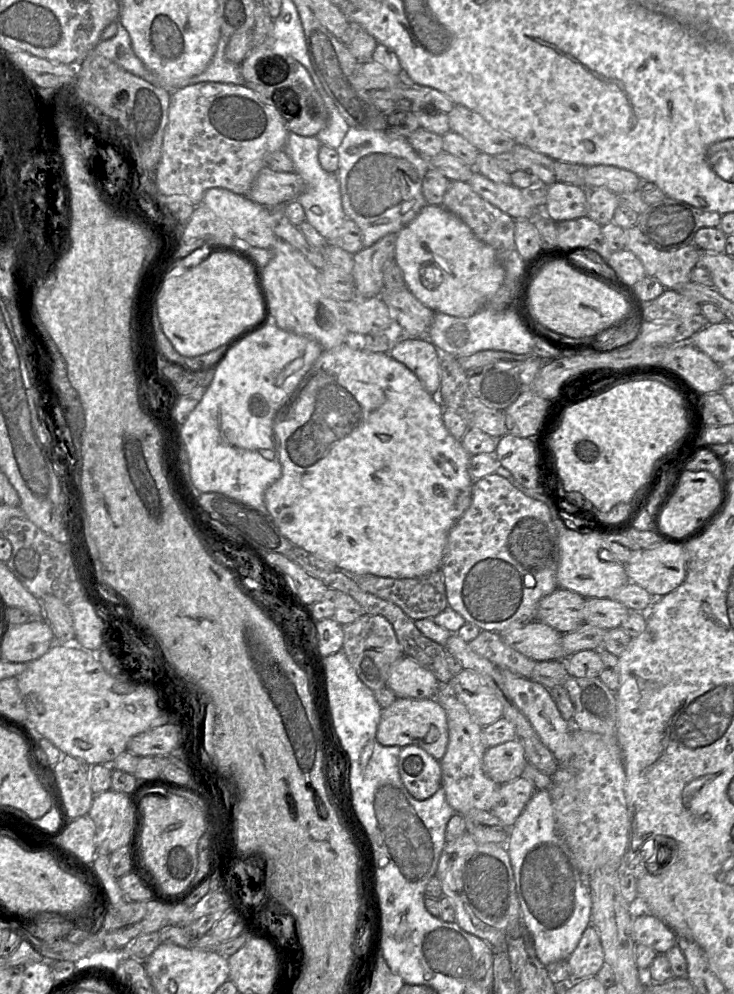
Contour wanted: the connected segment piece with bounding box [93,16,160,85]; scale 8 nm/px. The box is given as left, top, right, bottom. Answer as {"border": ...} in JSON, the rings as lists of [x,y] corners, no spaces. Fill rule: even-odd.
{"border":[[[120,16],[116,20],[116,35],[107,40],[101,39],[93,51],[103,55],[120,65],[124,70],[145,79],[149,83],[160,85],[160,79],[134,53],[130,35],[123,26]]]}

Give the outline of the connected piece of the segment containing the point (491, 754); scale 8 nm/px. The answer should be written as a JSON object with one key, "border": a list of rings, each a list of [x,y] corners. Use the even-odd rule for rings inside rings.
{"border":[[[517,739],[486,748],[483,756],[486,775],[498,785],[521,777],[527,763],[524,747]]]}

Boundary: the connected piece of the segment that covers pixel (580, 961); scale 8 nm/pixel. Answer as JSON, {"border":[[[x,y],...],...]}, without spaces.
{"border":[[[589,925],[573,953],[568,958],[570,975],[576,978],[595,977],[604,962],[604,951],[598,931]]]}

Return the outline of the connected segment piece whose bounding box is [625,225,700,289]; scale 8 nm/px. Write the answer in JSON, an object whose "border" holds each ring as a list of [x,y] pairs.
{"border":[[[637,225],[626,228],[625,232],[627,235],[627,249],[642,262],[647,276],[658,279],[665,289],[678,289],[691,281],[691,272],[699,265],[700,259],[700,249],[695,244],[679,249],[661,249],[651,243]]]}

